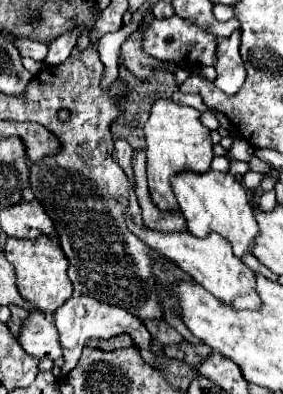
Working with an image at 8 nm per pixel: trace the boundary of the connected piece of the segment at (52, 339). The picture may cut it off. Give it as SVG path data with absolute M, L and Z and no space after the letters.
M31 313L29 319L23 323L23 331L19 337L21 347L37 359L49 357L49 359L59 359L63 357L63 347L59 343L57 327L53 319L49 319L43 313Z

